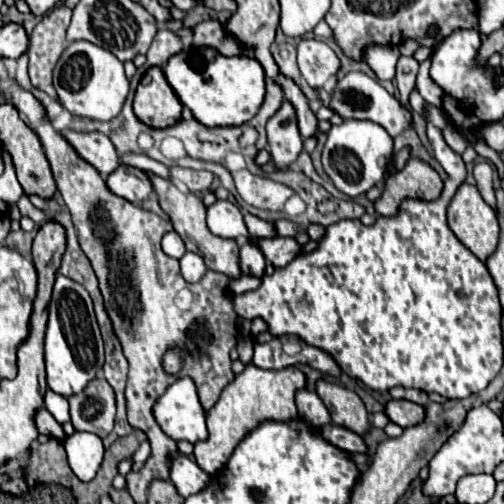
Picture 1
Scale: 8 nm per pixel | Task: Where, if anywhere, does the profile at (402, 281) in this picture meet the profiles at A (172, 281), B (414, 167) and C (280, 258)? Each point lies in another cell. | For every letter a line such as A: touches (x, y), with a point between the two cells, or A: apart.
A: touches (235, 308)
B: touches (413, 198)
C: touches (289, 262)

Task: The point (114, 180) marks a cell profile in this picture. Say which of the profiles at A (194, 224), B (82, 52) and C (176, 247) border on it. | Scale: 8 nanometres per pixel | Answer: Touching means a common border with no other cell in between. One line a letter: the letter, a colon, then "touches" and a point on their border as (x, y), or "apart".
A: touches (150, 181)
B: apart
C: apart

